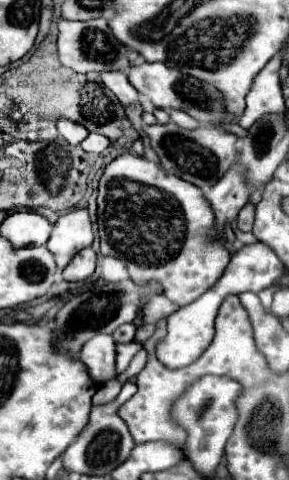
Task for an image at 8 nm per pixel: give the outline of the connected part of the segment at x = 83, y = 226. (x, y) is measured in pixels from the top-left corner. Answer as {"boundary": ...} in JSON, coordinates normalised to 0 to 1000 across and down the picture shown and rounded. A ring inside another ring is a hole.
{"boundary":[[[260,433],[204,450],[163,504],[163,517],[190,538],[197,563],[211,567],[239,550],[239,542],[273,521],[315,513],[315,504],[322,504],[322,471],[308,446],[294,433]]]}

